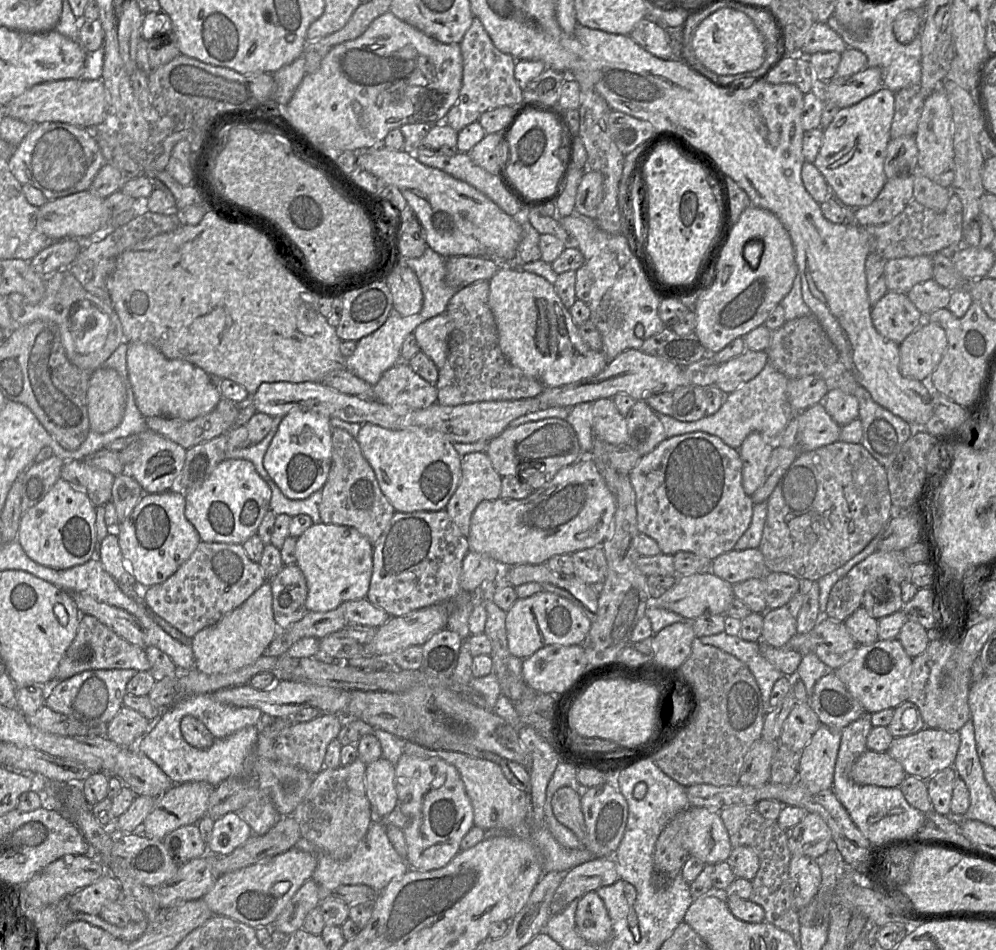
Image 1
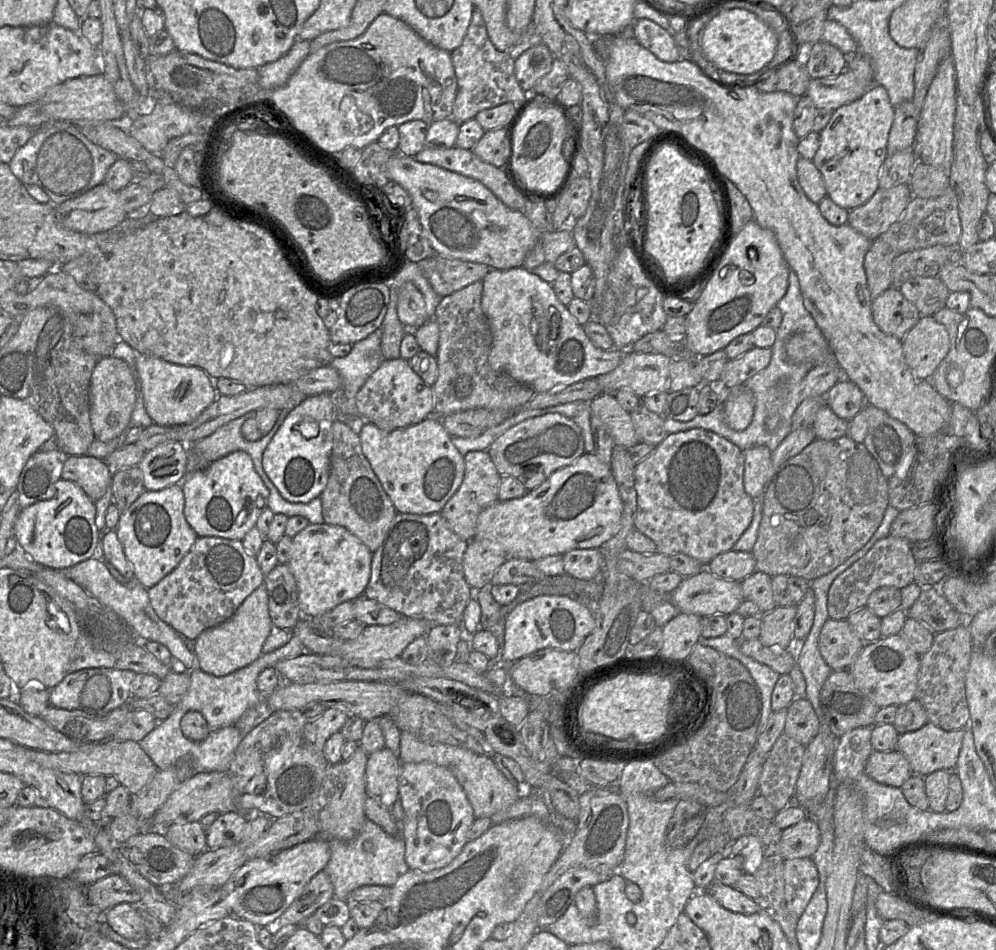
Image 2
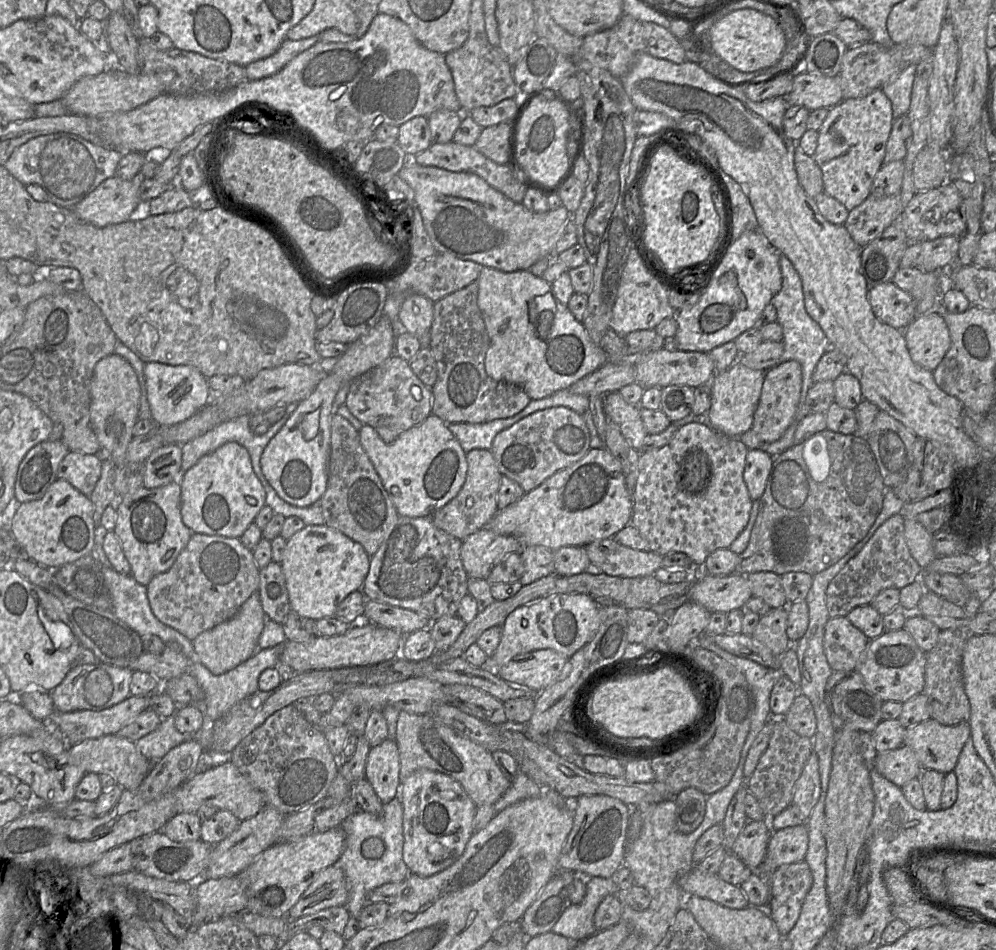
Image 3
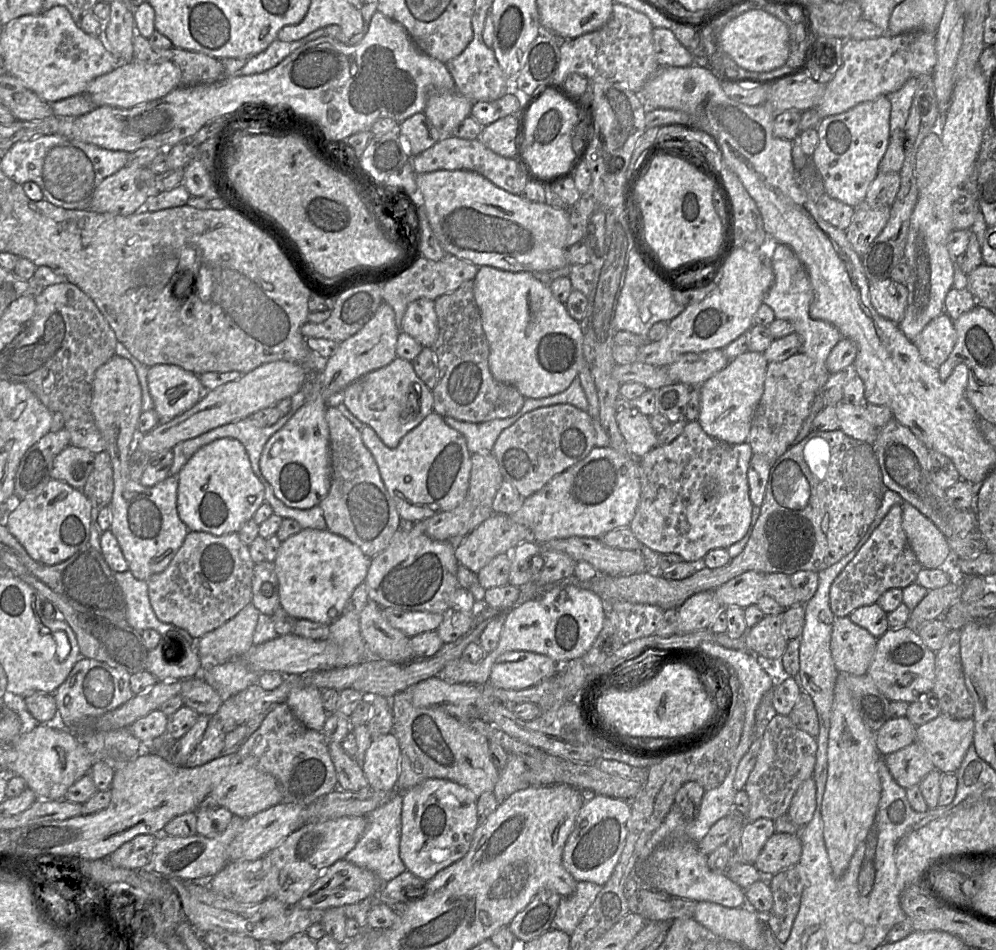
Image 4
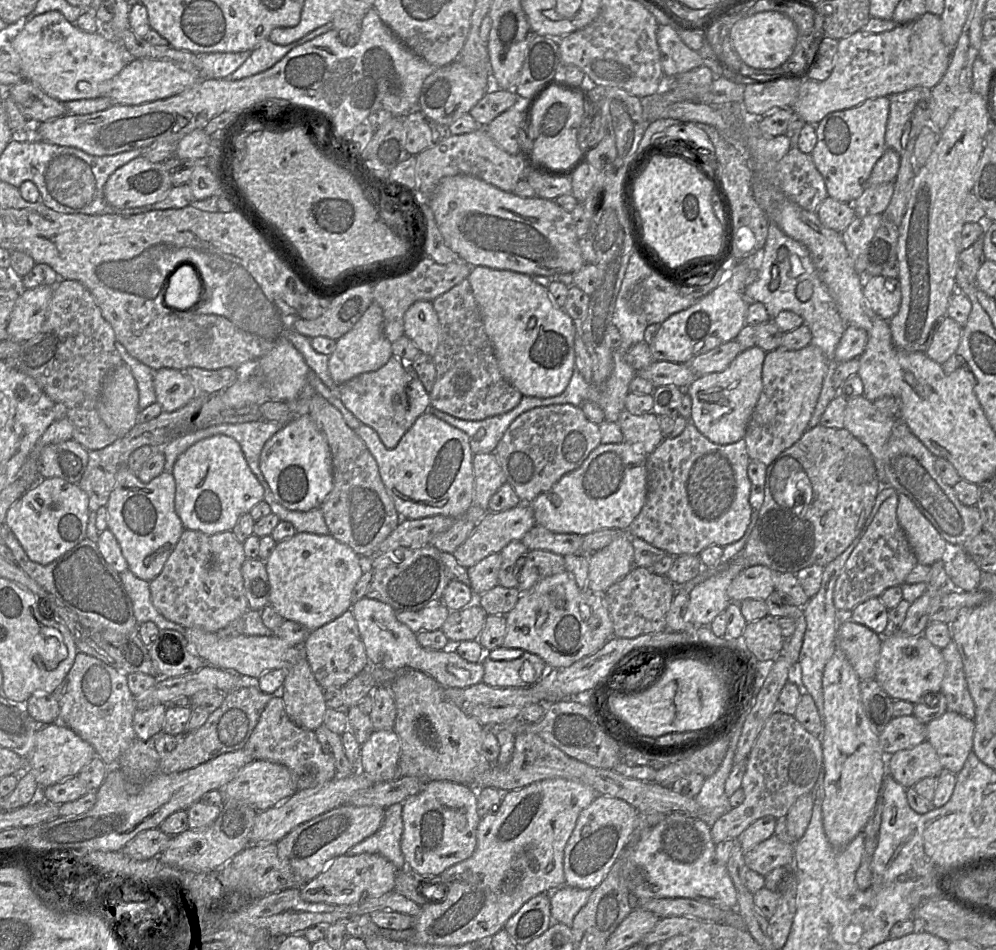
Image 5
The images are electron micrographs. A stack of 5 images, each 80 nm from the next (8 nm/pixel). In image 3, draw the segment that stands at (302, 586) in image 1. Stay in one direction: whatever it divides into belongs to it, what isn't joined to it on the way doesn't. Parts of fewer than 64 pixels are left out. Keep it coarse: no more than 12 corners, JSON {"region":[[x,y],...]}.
{"region":[[271,561],[257,588],[266,619],[283,624],[291,611],[285,576]]}

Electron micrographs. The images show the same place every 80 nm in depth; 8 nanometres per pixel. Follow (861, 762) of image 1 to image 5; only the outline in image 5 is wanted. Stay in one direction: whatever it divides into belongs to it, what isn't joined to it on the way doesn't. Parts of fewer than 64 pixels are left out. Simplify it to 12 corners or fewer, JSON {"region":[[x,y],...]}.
{"region":[[924,741],[887,757],[888,773],[911,788],[944,768]]}

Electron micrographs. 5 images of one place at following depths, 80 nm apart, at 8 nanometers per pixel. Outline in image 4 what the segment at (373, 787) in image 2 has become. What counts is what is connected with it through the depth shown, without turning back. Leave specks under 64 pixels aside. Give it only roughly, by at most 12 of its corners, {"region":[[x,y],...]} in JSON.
{"region":[[391,732],[372,739],[361,763],[369,786],[396,788],[400,746]]}

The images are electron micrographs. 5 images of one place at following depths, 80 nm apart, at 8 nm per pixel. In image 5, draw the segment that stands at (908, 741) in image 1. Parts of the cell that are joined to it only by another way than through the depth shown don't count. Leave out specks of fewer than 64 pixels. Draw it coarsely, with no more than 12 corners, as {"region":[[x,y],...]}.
{"region":[[952,711],[926,724],[944,771],[957,775],[975,723]]}

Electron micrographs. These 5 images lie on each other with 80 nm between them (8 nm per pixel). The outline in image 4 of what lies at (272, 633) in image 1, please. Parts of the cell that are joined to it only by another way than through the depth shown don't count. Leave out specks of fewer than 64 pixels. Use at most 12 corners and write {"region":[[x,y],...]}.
{"region":[[251,602],[195,641],[202,665],[241,659],[254,645]]}

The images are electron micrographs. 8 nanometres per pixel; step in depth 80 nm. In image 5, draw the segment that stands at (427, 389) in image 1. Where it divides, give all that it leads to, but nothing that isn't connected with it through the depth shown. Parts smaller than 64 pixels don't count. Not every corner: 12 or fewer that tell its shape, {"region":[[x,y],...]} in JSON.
{"region":[[394,355],[340,385],[362,424],[396,447],[430,408],[411,364]]}

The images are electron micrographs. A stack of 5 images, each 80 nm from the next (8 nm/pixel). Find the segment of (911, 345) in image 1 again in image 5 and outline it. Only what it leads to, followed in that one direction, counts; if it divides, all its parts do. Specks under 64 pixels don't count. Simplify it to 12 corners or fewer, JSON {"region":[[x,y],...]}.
{"region":[[945,316],[926,348],[943,364],[957,350],[962,327]]}

